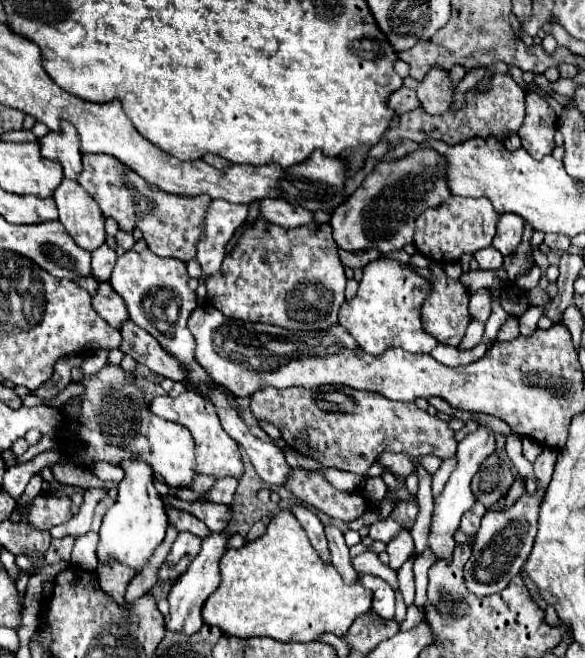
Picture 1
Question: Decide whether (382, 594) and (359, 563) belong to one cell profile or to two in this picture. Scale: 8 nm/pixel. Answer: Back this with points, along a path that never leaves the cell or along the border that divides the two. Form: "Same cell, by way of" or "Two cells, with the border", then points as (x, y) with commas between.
Two cells, with the border (362, 576), (369, 574), (374, 575), (375, 577), (380, 577), (381, 579), (384, 579), (393, 588), (393, 591), (396, 592)

